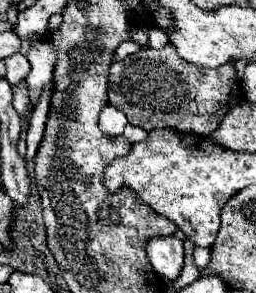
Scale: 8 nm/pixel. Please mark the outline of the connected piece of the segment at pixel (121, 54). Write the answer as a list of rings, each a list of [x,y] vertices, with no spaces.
[[[127,38],[117,50],[115,50],[115,58],[125,58],[125,56],[129,56],[129,54],[133,54],[133,52],[139,52],[141,50],[141,46],[133,40],[133,38]]]

